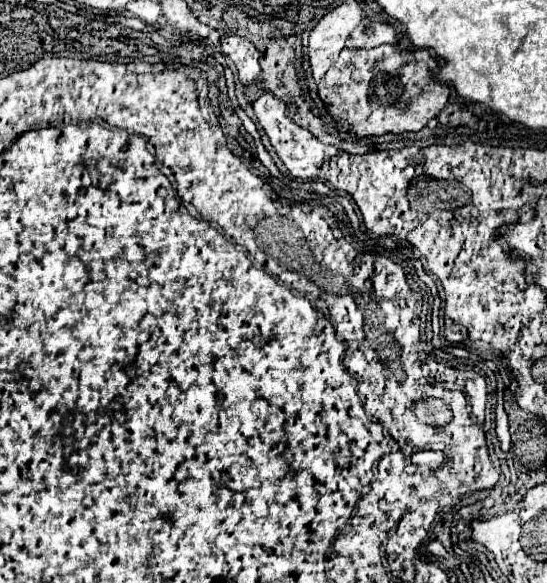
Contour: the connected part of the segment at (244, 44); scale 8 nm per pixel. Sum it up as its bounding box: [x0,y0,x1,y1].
[207,25,261,87]

